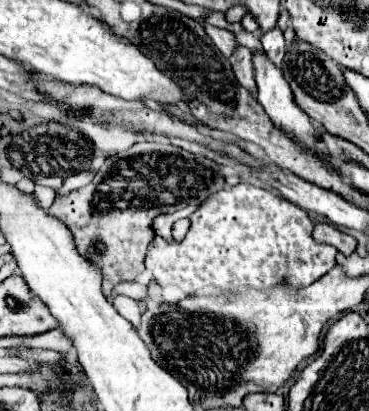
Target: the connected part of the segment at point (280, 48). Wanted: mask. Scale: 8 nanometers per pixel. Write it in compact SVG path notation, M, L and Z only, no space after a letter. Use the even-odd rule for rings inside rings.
M272 28L268 32L262 32L260 42L262 42L262 48L268 54L268 58L280 68L282 58L284 58L284 36L282 36L282 30L280 28Z

